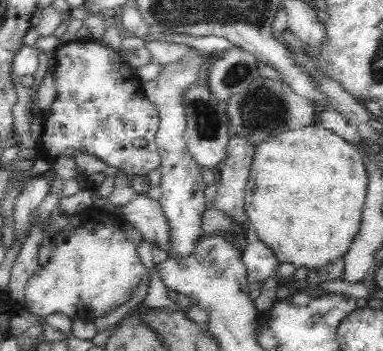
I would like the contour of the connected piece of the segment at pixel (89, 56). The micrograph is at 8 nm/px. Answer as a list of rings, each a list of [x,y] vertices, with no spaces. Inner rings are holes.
[[[91,40],[72,41],[62,44],[56,51],[57,69],[54,74],[56,101],[52,105],[52,115],[44,121],[42,145],[36,151],[43,152],[50,160],[60,155],[71,157],[74,149],[85,149],[85,153],[96,154],[106,165],[120,169],[128,175],[147,177],[150,171],[158,169],[161,157],[157,152],[155,133],[159,128],[159,115],[143,91],[142,80],[135,75],[135,69],[117,53],[101,47]],[[144,137],[147,145],[134,148],[132,141]]]

